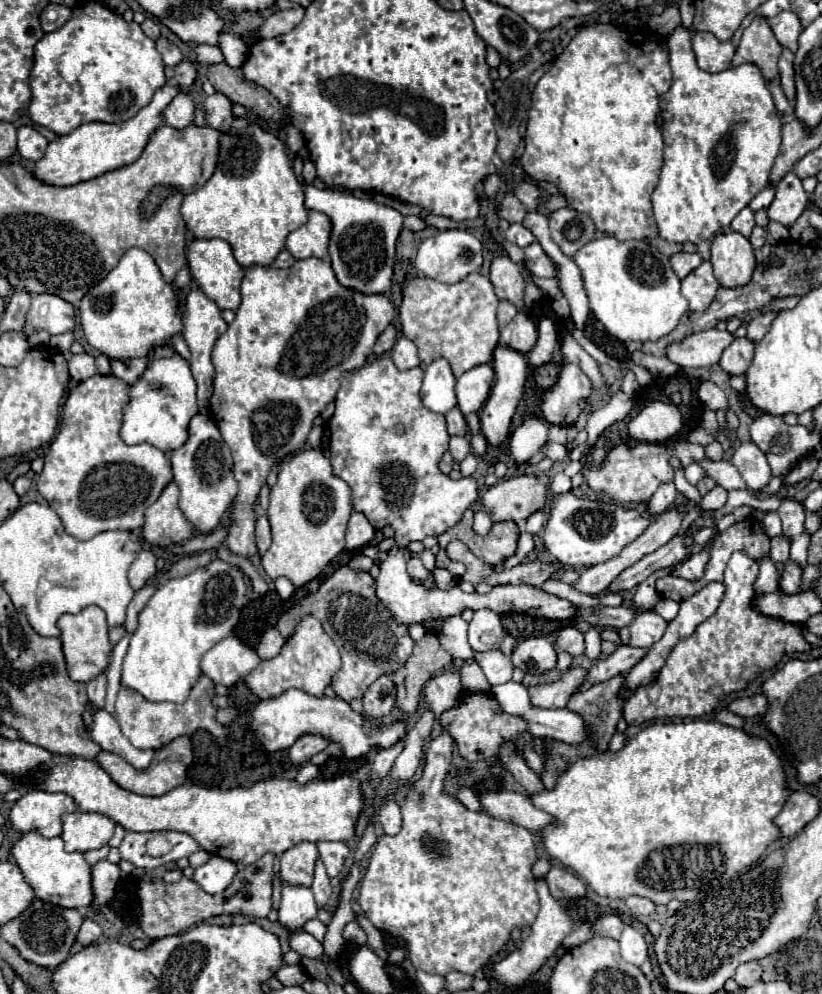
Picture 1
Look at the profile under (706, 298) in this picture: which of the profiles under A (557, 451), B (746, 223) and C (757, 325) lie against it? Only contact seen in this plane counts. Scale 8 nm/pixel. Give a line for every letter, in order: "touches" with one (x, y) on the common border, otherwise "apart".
A: apart
B: apart
C: apart

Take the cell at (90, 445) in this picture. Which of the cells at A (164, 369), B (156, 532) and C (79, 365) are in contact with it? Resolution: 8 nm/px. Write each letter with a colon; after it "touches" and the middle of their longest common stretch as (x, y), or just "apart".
A: touches (140, 442)
B: touches (152, 504)
C: touches (89, 377)

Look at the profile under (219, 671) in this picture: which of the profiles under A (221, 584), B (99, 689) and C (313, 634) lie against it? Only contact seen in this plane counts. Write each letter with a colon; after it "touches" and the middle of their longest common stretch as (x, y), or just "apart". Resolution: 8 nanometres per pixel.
A: touches (208, 650)
B: apart
C: touches (252, 670)

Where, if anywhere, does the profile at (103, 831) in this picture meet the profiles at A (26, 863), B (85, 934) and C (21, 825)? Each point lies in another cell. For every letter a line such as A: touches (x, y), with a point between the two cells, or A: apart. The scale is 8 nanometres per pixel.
A: touches (67, 849)
B: apart
C: touches (60, 819)

